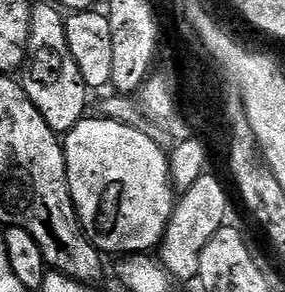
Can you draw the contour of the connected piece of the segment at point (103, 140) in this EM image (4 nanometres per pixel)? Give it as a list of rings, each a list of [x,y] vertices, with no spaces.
[[[84,118],[62,141],[67,181],[81,226],[93,247],[100,253],[147,254],[158,249],[163,235],[175,212],[177,193],[171,187],[171,171],[167,165],[169,156],[163,148],[142,127],[124,124],[121,120]]]

